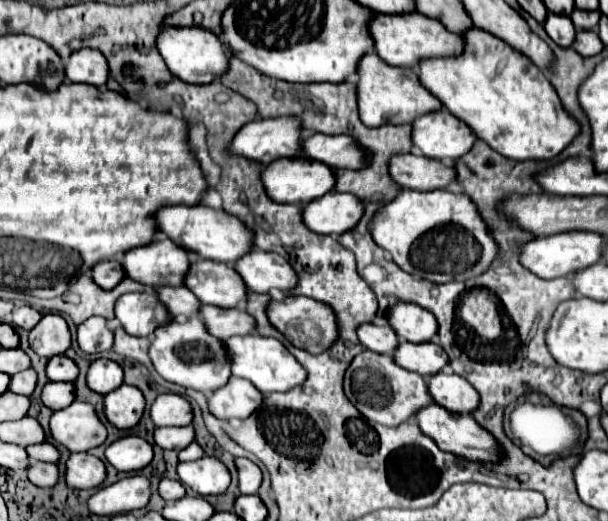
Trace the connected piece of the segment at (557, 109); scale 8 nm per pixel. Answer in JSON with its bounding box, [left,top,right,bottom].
[418,27,580,161]

